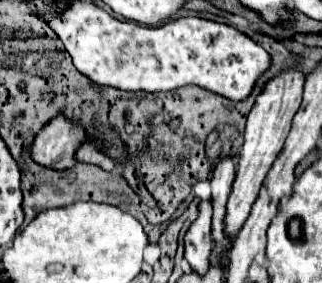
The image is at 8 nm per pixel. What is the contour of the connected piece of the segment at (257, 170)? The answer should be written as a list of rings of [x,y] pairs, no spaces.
[[[285,71],[273,81],[269,81],[263,89],[263,93],[257,97],[255,107],[251,109],[247,117],[247,129],[245,129],[245,143],[239,153],[239,163],[237,163],[237,177],[233,183],[233,191],[227,201],[227,219],[225,219],[225,229],[233,233],[233,237],[239,233],[241,225],[249,217],[249,209],[253,201],[257,199],[259,187],[269,171],[269,165],[275,161],[277,151],[281,151],[285,137],[291,127],[291,119],[299,109],[301,103],[301,89],[303,89],[305,77],[301,71]]]

